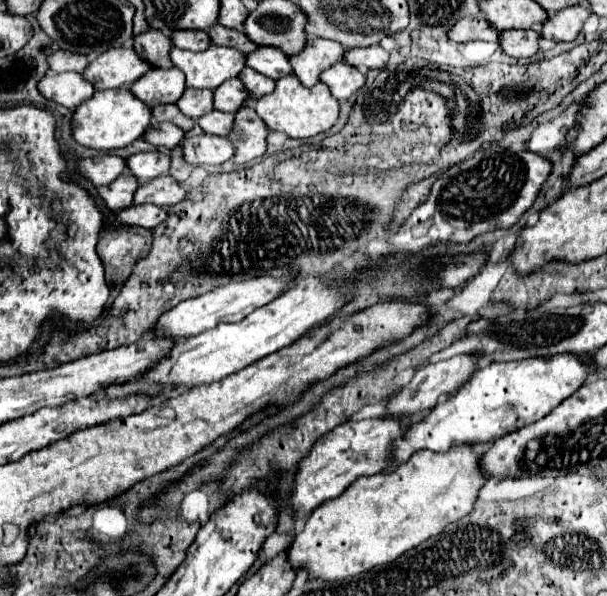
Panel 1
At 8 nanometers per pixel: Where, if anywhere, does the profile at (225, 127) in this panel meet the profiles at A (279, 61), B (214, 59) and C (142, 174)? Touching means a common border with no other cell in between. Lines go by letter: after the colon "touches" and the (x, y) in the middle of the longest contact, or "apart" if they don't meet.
A: apart
B: apart
C: apart

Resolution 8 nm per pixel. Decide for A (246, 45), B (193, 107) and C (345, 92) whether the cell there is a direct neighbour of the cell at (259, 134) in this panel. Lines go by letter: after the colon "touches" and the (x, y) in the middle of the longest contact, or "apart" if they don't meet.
A: apart
B: apart
C: apart

